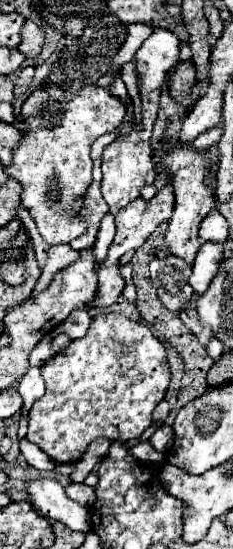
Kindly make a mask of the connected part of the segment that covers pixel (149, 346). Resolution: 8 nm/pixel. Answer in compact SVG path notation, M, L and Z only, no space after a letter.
M95 314L91 318L91 326L87 330L87 334L79 340L71 340L71 344L63 350L63 352L57 352L51 360L47 360L43 366L41 366L41 374L43 374L43 380L45 380L45 394L43 398L39 398L33 408L29 410L29 430L27 430L27 440L37 444L51 460L55 462L77 462L83 452L87 450L87 446L97 440L97 438L109 438L109 440L133 440L133 438L139 438L149 426L151 426L151 416L153 416L153 410L155 406L163 400L165 392L167 392L167 386L171 382L171 374L169 374L169 364L167 364L167 354L165 354L165 348L163 344L153 336L153 332L145 326L145 324L139 324L135 320L129 320L127 316L123 314Z

